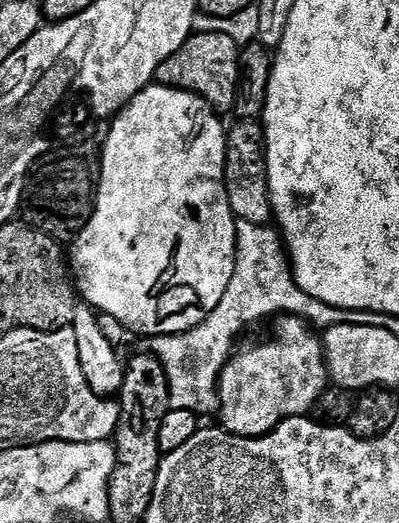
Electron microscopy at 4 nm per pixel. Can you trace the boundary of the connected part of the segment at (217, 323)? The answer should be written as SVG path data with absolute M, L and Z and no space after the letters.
M258 224L254 230L237 231L234 278L230 278L222 302L218 302L211 314L190 331L173 336L153 336L147 341L147 351L156 356L166 370L169 405L192 411L199 418L215 417L220 411L220 375L237 351L236 339L251 324L281 314L299 316L320 330L327 329L330 324L328 305L310 298L310 294L298 286L279 231L272 224Z

